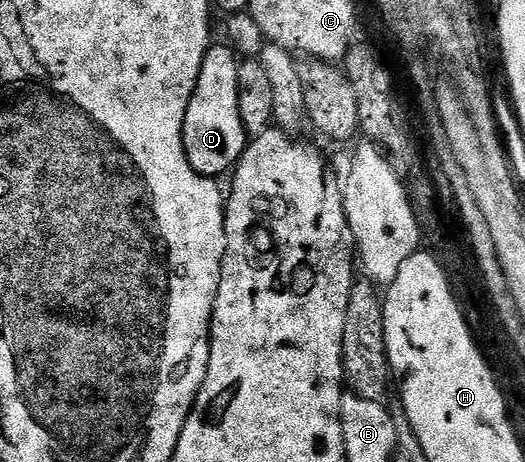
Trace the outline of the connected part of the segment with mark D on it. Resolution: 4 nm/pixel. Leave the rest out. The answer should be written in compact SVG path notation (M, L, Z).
M212 45L207 48L207 56L203 58L203 68L187 110L183 134L187 159L199 175L220 177L227 170L228 174L249 146L247 124L239 109L240 66L240 60L230 46Z

